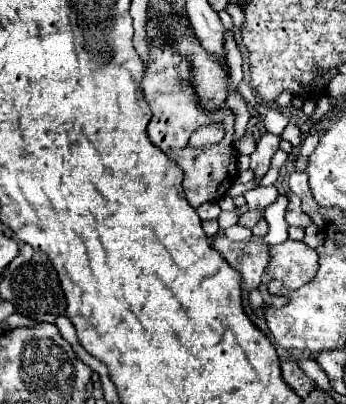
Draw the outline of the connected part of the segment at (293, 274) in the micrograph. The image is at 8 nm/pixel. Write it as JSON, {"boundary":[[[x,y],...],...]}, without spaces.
{"boundary":[[[287,239],[281,245],[271,247],[269,257],[271,257],[271,261],[261,275],[261,283],[257,289],[261,291],[265,305],[279,309],[279,307],[283,307],[287,297],[269,295],[267,293],[267,279],[281,279],[289,291],[295,291],[315,277],[317,267],[319,267],[319,257],[305,243],[291,241],[291,239]]]}

